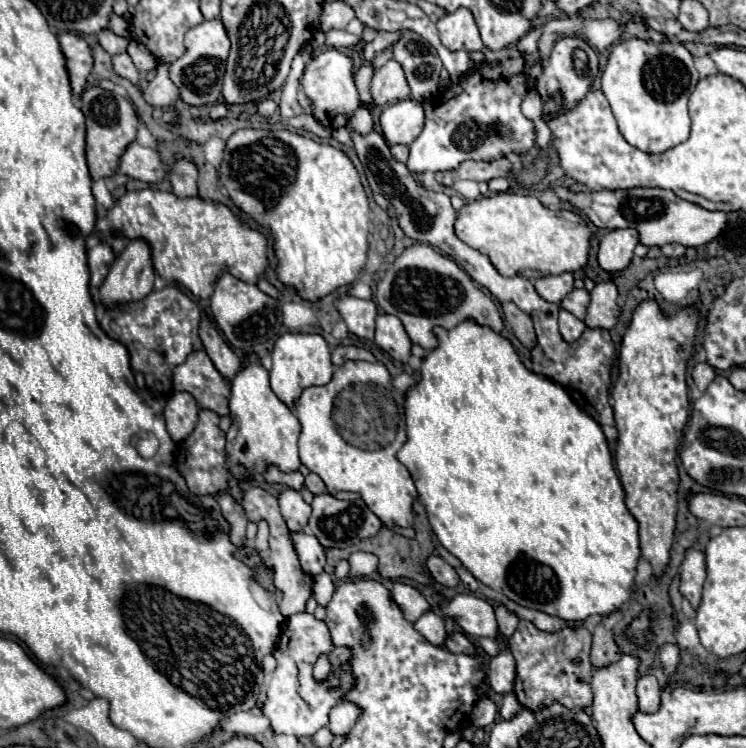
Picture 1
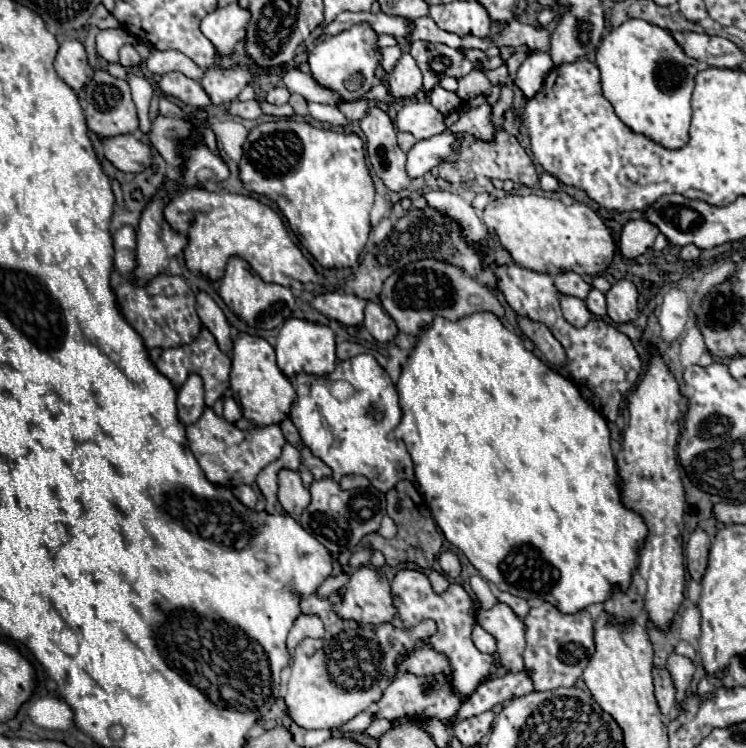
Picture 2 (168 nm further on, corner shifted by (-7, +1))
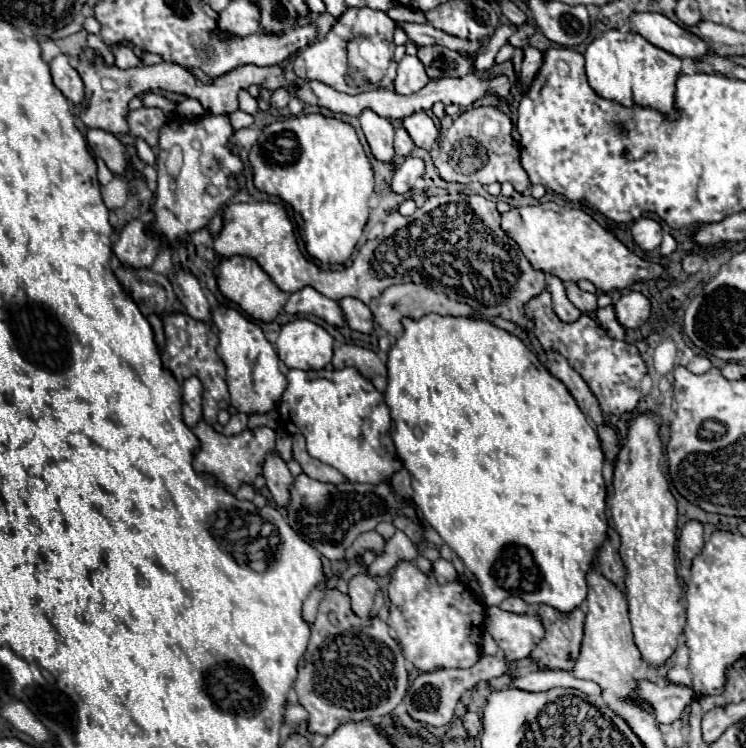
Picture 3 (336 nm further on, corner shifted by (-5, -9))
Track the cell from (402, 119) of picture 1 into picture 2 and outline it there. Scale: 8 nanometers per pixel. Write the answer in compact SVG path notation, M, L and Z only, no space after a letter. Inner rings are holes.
M409 100L397 112L397 130L413 134L417 140L427 140L445 132L443 114L427 100Z

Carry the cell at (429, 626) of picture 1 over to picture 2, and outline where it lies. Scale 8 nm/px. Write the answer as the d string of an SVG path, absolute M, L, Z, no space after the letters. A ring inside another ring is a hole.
M317 592L309 594L301 600L301 612L317 614L317 616L321 616L321 620L325 624L325 636L321 640L305 638L297 644L295 654L293 654L293 664L291 664L291 678L289 678L287 694L285 694L285 702L287 702L291 718L301 728L307 728L307 730L339 728L345 722L349 722L351 718L355 718L359 712L367 710L371 704L379 702L385 688L395 680L397 666L407 656L407 652L415 648L419 638L423 638L427 634L435 634L435 622L421 622L415 630L405 632L403 628L389 624L389 622L371 626L371 624L359 624L355 620L345 620L339 614L335 614L329 600L319 598Z

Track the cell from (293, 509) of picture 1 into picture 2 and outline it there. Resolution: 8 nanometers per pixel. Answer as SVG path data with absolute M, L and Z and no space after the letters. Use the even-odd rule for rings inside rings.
M289 468L279 470L277 498L283 506L283 510L291 516L299 516L307 508L307 502L311 500L309 490L303 486L299 474L295 470L289 470Z

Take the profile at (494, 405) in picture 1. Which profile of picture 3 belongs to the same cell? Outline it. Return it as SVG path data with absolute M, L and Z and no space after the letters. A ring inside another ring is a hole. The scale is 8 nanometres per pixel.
M429 314L421 320L403 320L403 334L389 350L389 384L385 390L385 402L391 408L393 418L393 442L397 456L413 478L413 502L423 512L425 520L437 530L437 534L449 544L449 548L463 560L483 590L487 606L499 606L507 596L517 596L527 604L547 604L559 612L573 612L587 596L585 576L593 570L597 548L607 540L607 504L605 504L605 482L601 476L603 450L595 428L587 422L569 390L547 372L533 352L513 334L493 326L487 320L475 318L453 318Z

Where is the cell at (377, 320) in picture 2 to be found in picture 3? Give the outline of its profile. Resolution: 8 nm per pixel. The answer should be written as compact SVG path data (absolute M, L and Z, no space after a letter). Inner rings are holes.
M343 298L343 300L339 300L339 306L341 306L351 330L357 330L357 332L363 332L363 334L373 334L375 332L373 314L361 300Z

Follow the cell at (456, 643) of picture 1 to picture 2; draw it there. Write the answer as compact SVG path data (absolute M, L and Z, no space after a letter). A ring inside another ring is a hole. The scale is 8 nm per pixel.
M405 568L395 574L395 580L391 582L391 592L397 616L405 630L413 630L421 620L433 620L437 624L437 632L433 636L421 638L421 642L437 652L443 652L449 658L449 666L453 670L453 690L461 700L467 698L487 678L489 668L493 664L493 656L479 652L471 640L475 614L473 600L469 598L465 588L461 584L449 584L443 594L437 594L423 572Z

